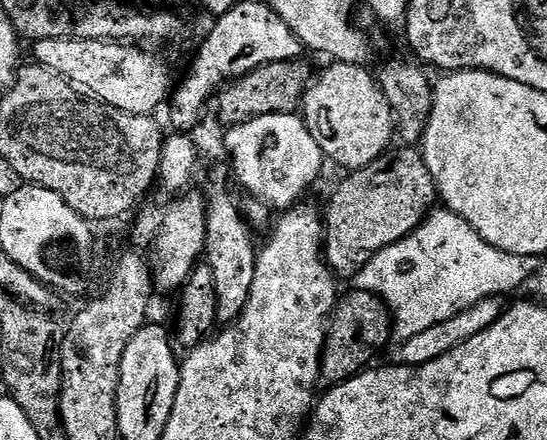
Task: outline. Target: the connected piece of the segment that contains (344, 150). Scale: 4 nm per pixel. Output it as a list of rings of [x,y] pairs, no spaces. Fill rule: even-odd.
[[[331,63],[320,77],[318,74],[312,80],[301,106],[303,122],[313,139],[317,139],[324,158],[336,161],[343,171],[364,169],[384,156],[392,148],[391,140],[397,137],[396,119],[389,101],[373,73],[363,68],[367,67]]]

